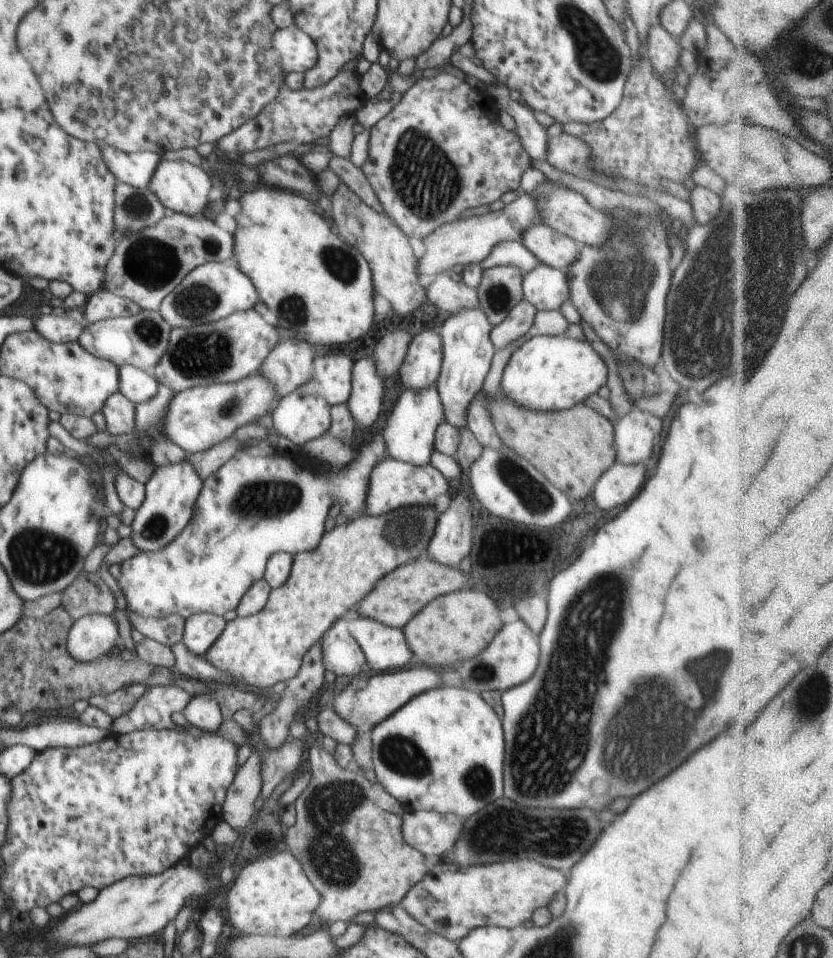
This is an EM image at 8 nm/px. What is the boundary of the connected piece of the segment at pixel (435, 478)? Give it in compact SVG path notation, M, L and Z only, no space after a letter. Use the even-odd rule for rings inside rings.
M387 457L372 469L367 493L367 512L373 516L381 513L386 515L402 506L435 506L438 511L443 511L449 507L450 490L447 478L432 465L416 466Z

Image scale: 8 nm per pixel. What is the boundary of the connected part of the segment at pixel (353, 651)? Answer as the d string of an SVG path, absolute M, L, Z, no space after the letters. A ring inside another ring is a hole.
M350 618L336 620L320 641L325 671L333 678L363 675L367 662L358 640L350 631Z

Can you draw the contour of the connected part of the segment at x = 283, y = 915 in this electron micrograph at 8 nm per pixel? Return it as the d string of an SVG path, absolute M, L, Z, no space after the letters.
M290 851L255 859L244 866L240 864L233 882L226 898L225 923L243 934L280 937L300 934L310 924L312 914L321 904L321 895Z

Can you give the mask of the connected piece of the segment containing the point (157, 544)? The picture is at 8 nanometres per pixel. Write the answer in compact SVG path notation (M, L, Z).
M186 458L178 464L168 464L168 467L158 466L145 486L144 503L136 511L136 516L130 525L132 528L130 539L141 553L164 548L184 531L192 519L194 504L202 490L203 482Z

